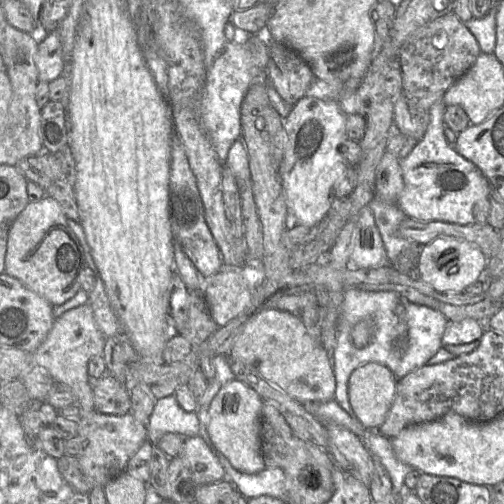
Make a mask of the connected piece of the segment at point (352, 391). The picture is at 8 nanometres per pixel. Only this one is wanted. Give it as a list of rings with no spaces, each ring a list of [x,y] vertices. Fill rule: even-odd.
[[[367,363],[357,368],[349,381],[349,399],[361,424],[379,430],[392,407],[398,380],[386,366]]]

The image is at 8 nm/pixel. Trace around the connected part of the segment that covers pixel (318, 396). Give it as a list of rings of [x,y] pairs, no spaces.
[[[275,309],[257,311],[246,321],[229,356],[253,367],[299,403],[326,403],[335,398],[336,378],[330,357],[295,314]]]

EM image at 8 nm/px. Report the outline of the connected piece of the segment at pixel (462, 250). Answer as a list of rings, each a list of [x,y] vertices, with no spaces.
[[[438,238],[421,247],[414,276],[439,293],[462,293],[484,276],[487,265],[488,258],[474,244],[461,239]]]

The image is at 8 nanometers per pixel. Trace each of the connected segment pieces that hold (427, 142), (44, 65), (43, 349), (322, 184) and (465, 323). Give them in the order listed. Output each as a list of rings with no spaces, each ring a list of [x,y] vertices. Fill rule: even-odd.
[[[437,100],[429,110],[430,125],[416,147],[401,160],[404,188],[397,206],[405,218],[417,221],[441,221],[458,225],[484,224],[490,212],[491,184],[483,173],[460,155],[445,137],[446,105]]]
[[[57,31],[47,32],[35,56],[38,81],[51,82],[64,72],[63,48]]]
[[[89,303],[66,311],[55,319],[45,339],[32,353],[33,363],[45,368],[56,383],[68,385],[82,413],[94,410],[93,384],[94,379],[88,374],[88,362],[92,357],[102,354],[105,337],[98,329],[92,308]]]
[[[305,95],[284,120],[286,150],[281,165],[288,215],[305,226],[317,226],[328,215],[334,189],[343,180],[348,164],[341,146],[348,139],[346,117],[338,101]]]
[[[475,319],[449,321],[442,337],[442,346],[455,357],[468,354],[479,346],[483,334],[480,322]]]

